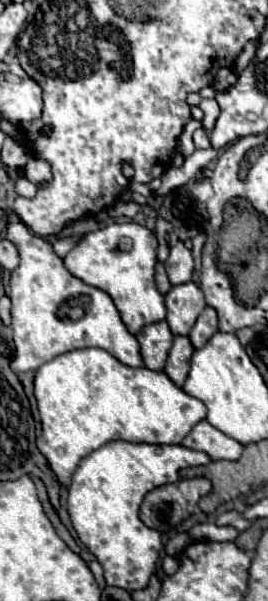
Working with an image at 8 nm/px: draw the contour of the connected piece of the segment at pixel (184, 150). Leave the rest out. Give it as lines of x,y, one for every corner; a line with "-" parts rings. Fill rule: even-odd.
191,118
185,125
178,143
178,151
183,155
183,157
189,157
193,151
195,151
195,145
192,140
192,135
196,129
201,127
200,121

